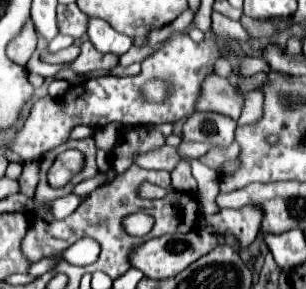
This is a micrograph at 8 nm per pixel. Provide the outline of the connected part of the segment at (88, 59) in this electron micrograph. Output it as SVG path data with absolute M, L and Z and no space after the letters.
M85 41L81 45L81 55L71 63L71 69L83 73L83 71L93 71L93 69L113 69L117 67L117 63L119 63L119 57L107 55L107 53L103 55L95 51L95 47L89 41Z

